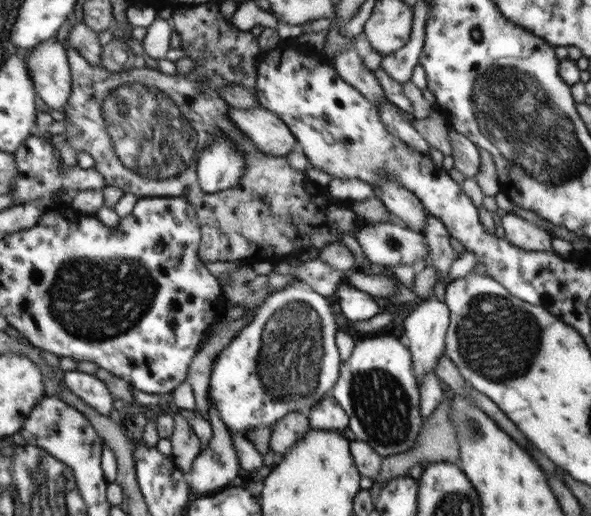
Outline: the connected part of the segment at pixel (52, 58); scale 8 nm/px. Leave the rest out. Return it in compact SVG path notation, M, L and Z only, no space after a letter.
M59 40L40 43L29 50L26 57L28 74L37 96L57 116L66 107L72 91L72 76L65 45Z

